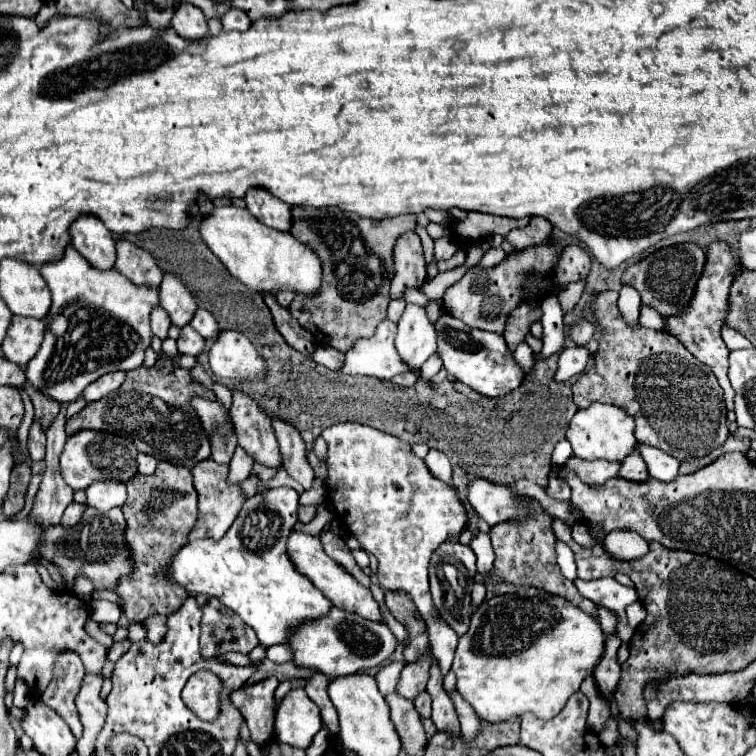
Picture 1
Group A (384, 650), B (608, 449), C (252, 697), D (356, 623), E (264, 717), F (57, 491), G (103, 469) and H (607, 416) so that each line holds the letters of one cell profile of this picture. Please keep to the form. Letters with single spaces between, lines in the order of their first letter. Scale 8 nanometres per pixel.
A D
B H
C E
F
G

